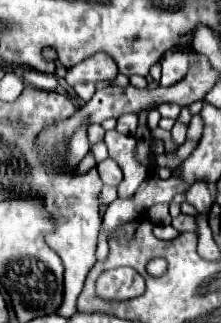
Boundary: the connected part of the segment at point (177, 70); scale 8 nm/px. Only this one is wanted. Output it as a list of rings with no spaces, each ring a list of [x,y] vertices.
[[[172,48],[162,56],[160,86],[172,86],[172,84],[178,84],[180,80],[184,80],[186,72],[188,72],[188,54],[190,52],[192,52],[190,48]]]

